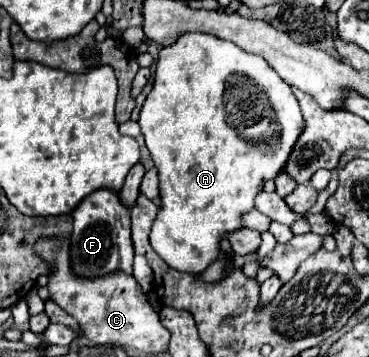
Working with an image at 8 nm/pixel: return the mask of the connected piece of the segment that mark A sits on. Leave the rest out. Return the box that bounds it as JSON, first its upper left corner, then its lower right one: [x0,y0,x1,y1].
[138,33,304,273]

